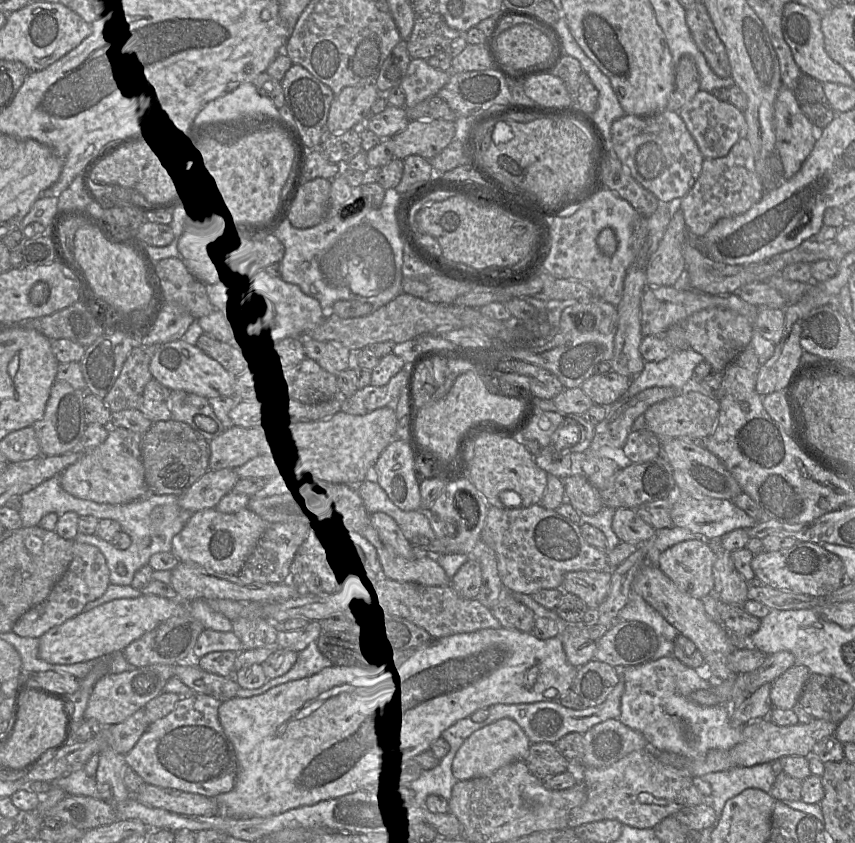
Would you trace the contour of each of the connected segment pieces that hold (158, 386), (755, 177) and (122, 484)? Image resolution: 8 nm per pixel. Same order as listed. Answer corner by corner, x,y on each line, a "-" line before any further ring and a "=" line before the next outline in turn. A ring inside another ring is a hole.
152,378
144,388
142,403
138,409
152,423
172,419
170,392
171,390
=
747,139
737,141
729,153
720,158
704,158
701,173
681,199
680,210
689,232
703,237
720,219
743,214
764,195
760,176
756,172
753,151
=
122,427
109,428
102,444
83,449
79,460
61,473
62,488
77,498
102,504
128,504
138,500
148,490
141,459
142,435

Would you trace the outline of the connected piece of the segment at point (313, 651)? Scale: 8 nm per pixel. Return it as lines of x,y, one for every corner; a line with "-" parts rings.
311,642
305,649
298,653
294,665
287,673
276,678
268,679
264,685
259,688
240,688
236,693
236,696
248,698
259,695
276,685
314,675
330,666
332,666
331,661
319,652
315,642

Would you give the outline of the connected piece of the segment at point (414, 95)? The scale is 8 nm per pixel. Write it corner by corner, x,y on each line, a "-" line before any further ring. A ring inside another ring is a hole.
411,59
400,85
406,96
405,108
412,108
428,97
435,96
450,79
451,72
433,68
425,59

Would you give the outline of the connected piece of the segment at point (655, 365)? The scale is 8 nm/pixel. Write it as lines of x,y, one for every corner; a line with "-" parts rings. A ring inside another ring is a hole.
690,347
673,351
659,362
645,362
643,371
632,379
626,395
634,396
652,387
673,387
684,391
693,386
694,369
703,361
704,356

